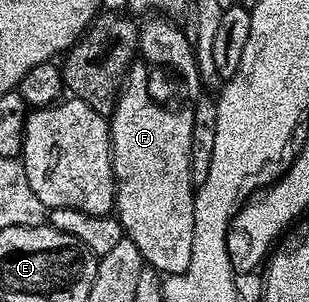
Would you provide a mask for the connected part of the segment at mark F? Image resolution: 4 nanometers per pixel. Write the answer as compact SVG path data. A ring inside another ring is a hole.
M134 65L121 88L121 95L109 119L109 148L113 176L117 182L115 214L125 228L128 238L135 241L142 260L162 276L182 275L191 265L191 237L195 237L193 197L195 184L191 173L191 125L193 116L188 110L172 111L164 102L153 98L150 68Z

